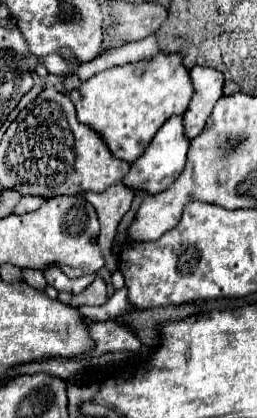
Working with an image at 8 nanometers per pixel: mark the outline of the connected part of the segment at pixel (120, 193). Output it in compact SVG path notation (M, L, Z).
M122 182L106 188L104 192L84 192L82 194L96 210L98 220L100 220L100 236L98 236L98 246L104 254L106 268L110 272L116 272L116 260L112 254L112 242L116 234L116 226L122 220L122 216L130 210L134 192L126 188Z

